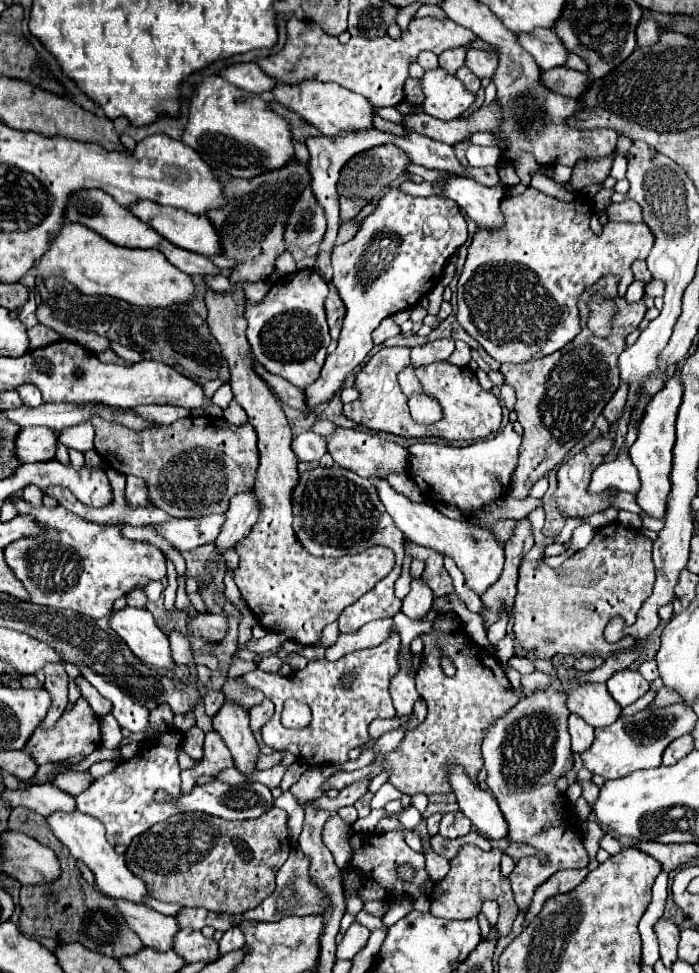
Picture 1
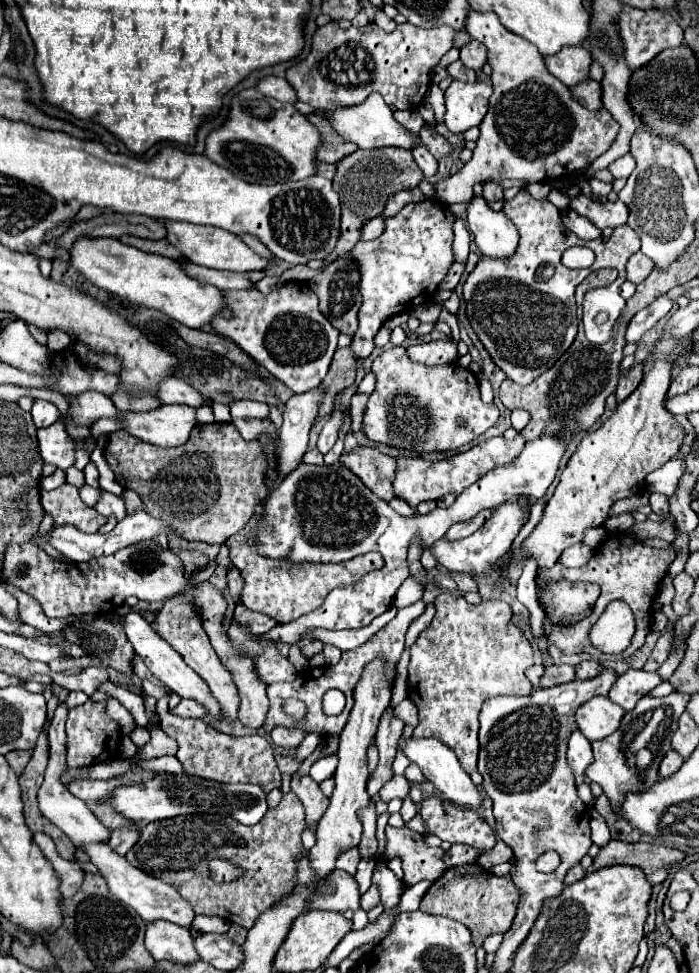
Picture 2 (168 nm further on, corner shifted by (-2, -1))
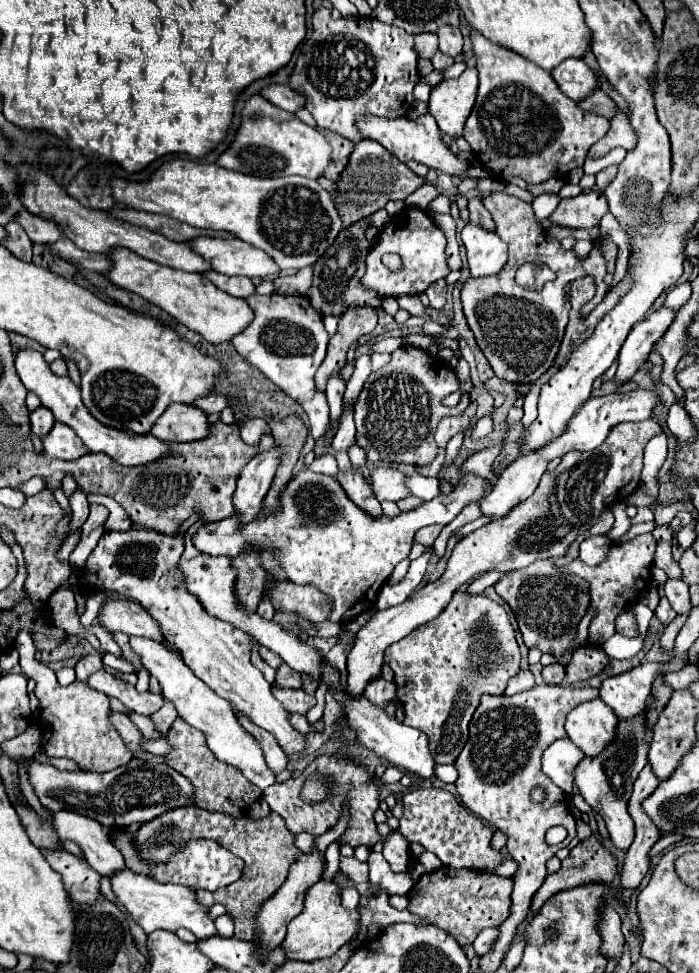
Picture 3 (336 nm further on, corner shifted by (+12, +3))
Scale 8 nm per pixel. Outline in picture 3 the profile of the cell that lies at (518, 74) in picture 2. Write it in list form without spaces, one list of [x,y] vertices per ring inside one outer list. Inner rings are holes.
[[[471,31],[471,41],[479,69],[479,95],[465,123],[463,137],[471,145],[477,159],[495,175],[517,175],[527,183],[543,183],[551,177],[565,179],[571,169],[583,167],[589,147],[609,131],[609,119],[583,111],[577,103],[561,93],[551,73],[541,71],[541,67],[535,63],[521,59],[513,51],[505,51],[505,47],[495,47],[483,35],[477,35],[477,31]]]

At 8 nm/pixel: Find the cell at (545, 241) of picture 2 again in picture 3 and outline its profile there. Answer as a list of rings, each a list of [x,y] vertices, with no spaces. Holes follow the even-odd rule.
[[[489,193],[483,197],[483,205],[493,215],[497,233],[509,247],[509,261],[501,275],[469,279],[463,285],[463,311],[477,345],[491,363],[495,375],[509,383],[535,383],[545,373],[545,367],[553,365],[557,357],[571,309],[571,283],[579,277],[591,275],[597,285],[595,303],[603,301],[607,293],[607,285],[603,283],[607,273],[605,259],[599,247],[593,247],[587,259],[577,259],[573,251],[563,251],[557,239],[541,233],[541,225],[533,215],[531,205],[513,195]],[[527,265],[531,265],[531,285],[527,283],[525,287],[519,285],[517,273]]]

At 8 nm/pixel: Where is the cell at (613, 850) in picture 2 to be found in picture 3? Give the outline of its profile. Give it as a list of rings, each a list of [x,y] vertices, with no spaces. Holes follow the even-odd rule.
[[[587,837],[587,839],[583,839],[577,847],[571,849],[569,857],[563,859],[561,869],[559,869],[557,873],[553,873],[553,875],[547,875],[545,883],[537,889],[537,893],[533,895],[533,901],[531,901],[529,915],[527,915],[525,923],[521,923],[521,925],[517,927],[517,937],[525,933],[527,923],[537,915],[537,911],[543,907],[543,903],[545,903],[549,897],[553,897],[553,895],[557,895],[557,893],[561,893],[561,891],[573,889],[573,887],[581,887],[581,885],[585,885],[585,883],[605,883],[605,885],[609,885],[615,875],[617,875],[617,861],[615,861],[615,857],[613,857],[611,853],[607,853],[607,849],[603,847],[603,843],[601,843],[597,837]]]

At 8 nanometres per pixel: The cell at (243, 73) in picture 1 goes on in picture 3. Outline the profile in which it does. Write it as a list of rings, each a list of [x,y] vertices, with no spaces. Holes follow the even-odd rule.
[[[269,85],[263,89],[261,93],[269,103],[277,105],[283,111],[289,113],[297,113],[299,109],[305,107],[305,97],[299,95],[297,91],[293,91],[289,85]]]

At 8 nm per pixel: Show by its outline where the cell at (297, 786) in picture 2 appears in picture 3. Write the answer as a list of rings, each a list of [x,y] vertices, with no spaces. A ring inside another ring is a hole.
[[[239,715],[239,723],[259,741],[259,745],[261,745],[261,749],[263,749],[263,753],[265,753],[265,759],[267,759],[269,769],[273,769],[275,773],[283,771],[283,769],[287,767],[287,755],[283,753],[283,749],[281,749],[279,743],[275,741],[275,737],[273,737],[269,731],[265,731],[265,729],[257,727],[255,723],[251,723],[245,715]]]

